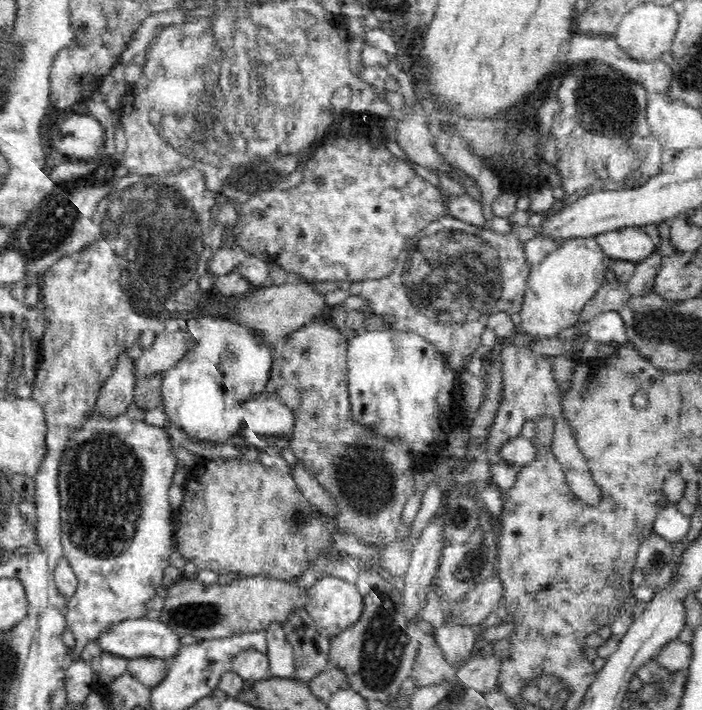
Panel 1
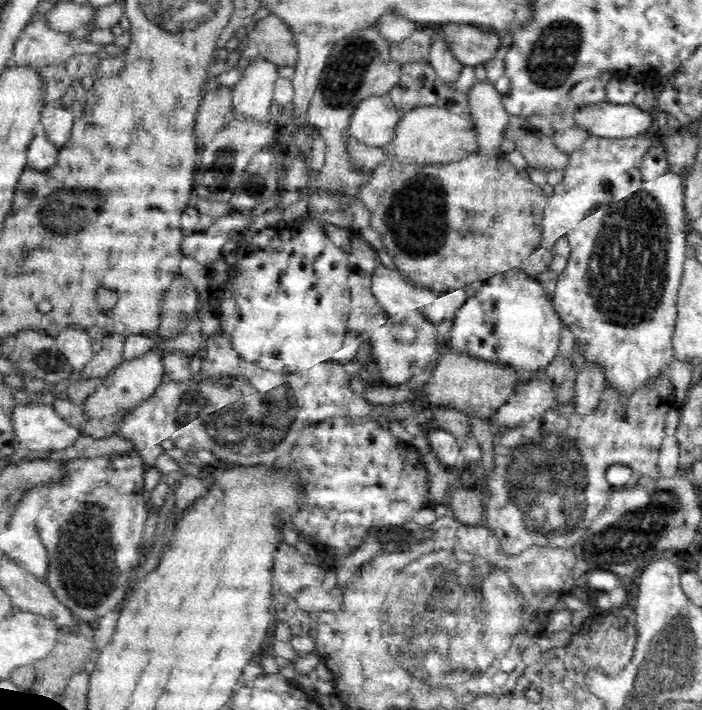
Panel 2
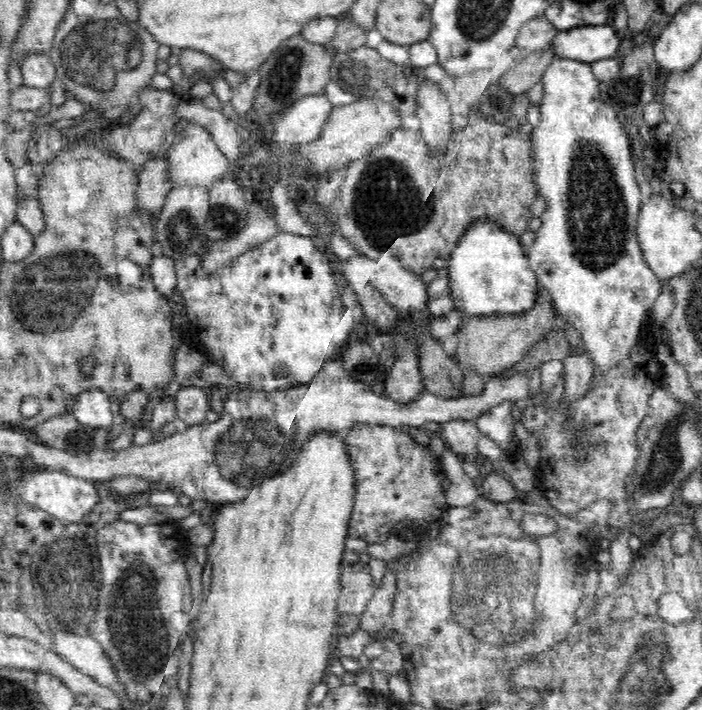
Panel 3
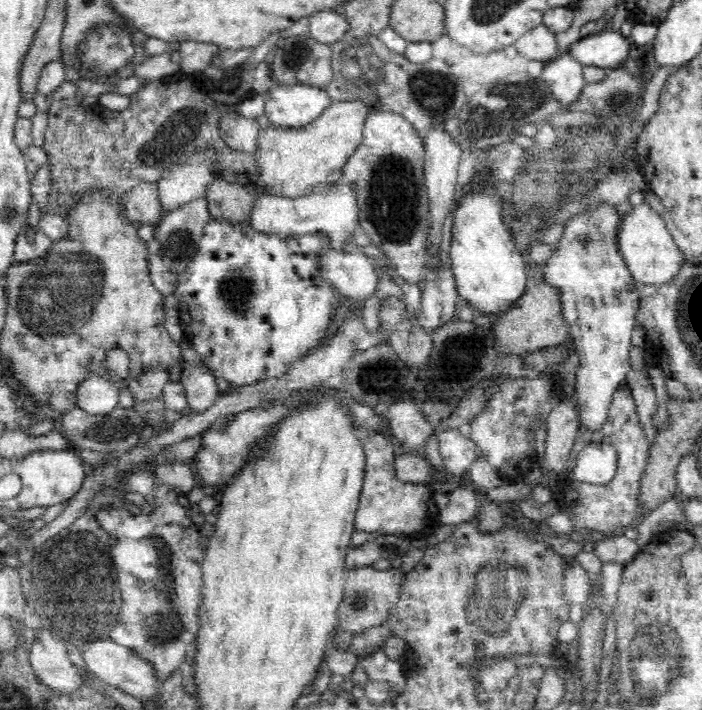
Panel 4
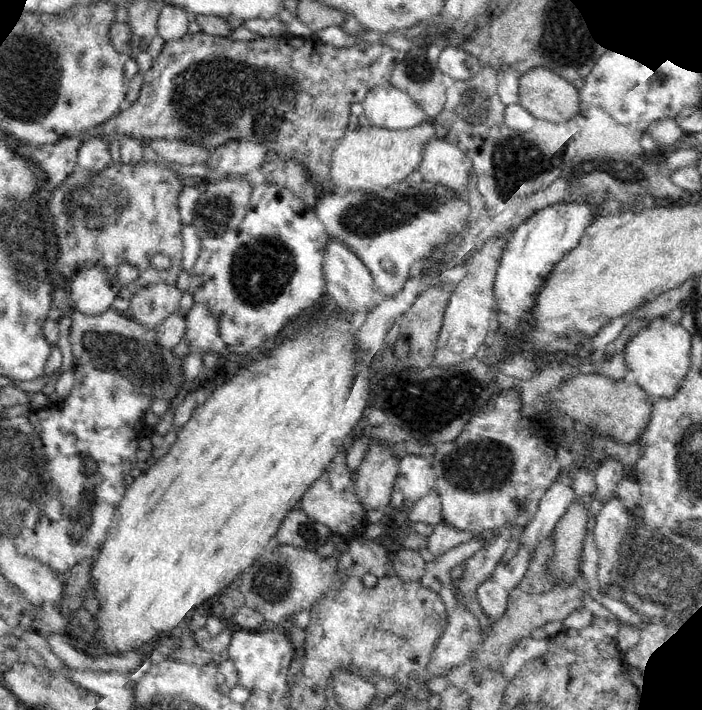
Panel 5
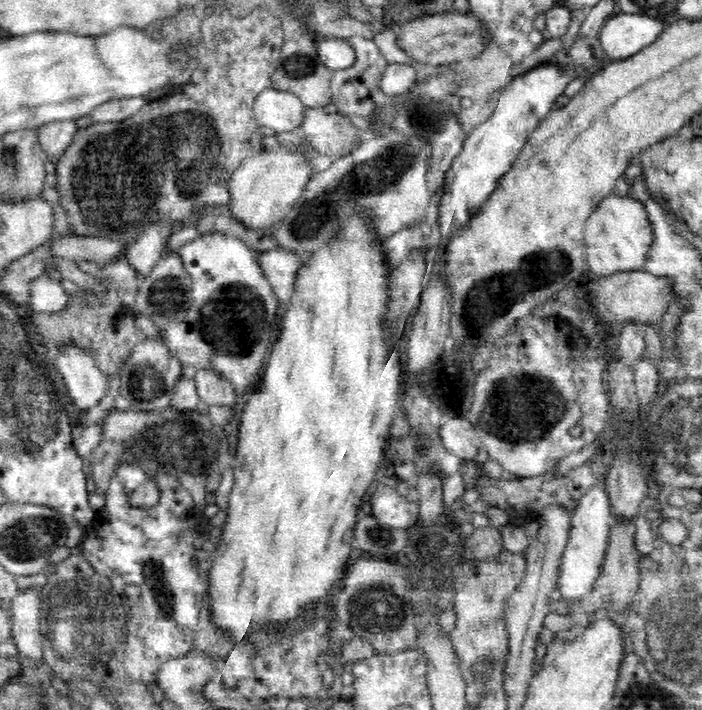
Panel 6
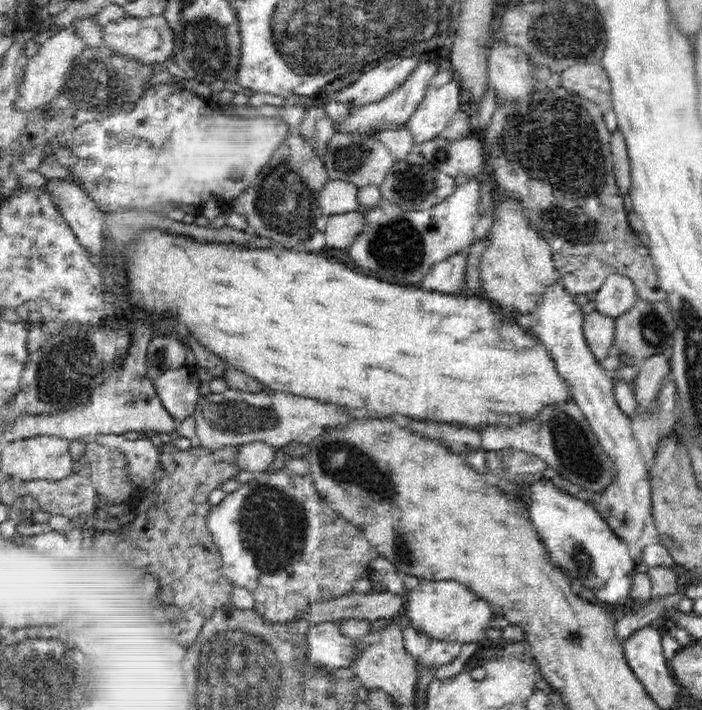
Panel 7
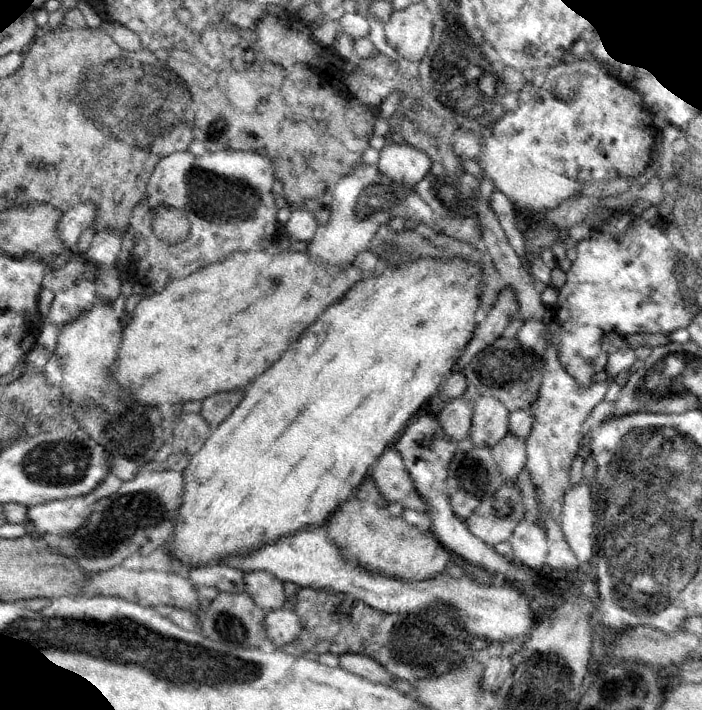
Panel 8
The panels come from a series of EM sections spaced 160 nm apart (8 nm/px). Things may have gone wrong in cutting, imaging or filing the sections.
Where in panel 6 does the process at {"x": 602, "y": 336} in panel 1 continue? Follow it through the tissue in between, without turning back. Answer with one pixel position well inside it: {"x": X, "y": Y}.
{"x": 85, "y": 382}

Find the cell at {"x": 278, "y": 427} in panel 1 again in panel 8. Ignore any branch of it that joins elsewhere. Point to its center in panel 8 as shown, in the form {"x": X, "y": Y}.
{"x": 394, "y": 484}

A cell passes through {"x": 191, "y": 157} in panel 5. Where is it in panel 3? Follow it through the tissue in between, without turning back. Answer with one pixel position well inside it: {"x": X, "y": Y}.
{"x": 154, "y": 186}

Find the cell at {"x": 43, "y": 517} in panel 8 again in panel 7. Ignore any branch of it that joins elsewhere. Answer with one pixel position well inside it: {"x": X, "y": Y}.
{"x": 557, "y": 319}

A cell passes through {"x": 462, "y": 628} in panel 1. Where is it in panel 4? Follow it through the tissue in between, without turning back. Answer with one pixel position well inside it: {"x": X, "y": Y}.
{"x": 191, "y": 177}

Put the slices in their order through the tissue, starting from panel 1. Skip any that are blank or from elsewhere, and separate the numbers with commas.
1, 2, 3, 4, 5, 6, 7, 8

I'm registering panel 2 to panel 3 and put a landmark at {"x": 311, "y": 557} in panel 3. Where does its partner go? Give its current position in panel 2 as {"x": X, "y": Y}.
{"x": 268, "y": 540}

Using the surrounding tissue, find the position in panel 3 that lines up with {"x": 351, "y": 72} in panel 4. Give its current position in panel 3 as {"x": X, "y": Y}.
{"x": 346, "y": 80}

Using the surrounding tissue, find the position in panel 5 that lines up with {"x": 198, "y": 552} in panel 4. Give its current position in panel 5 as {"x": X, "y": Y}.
{"x": 122, "y": 484}

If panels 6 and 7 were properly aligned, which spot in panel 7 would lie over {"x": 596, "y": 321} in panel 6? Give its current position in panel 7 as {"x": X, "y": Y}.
{"x": 361, "y": 595}

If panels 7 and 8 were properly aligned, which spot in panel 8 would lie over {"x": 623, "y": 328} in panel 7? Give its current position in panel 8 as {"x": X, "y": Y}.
{"x": 248, "y": 608}

